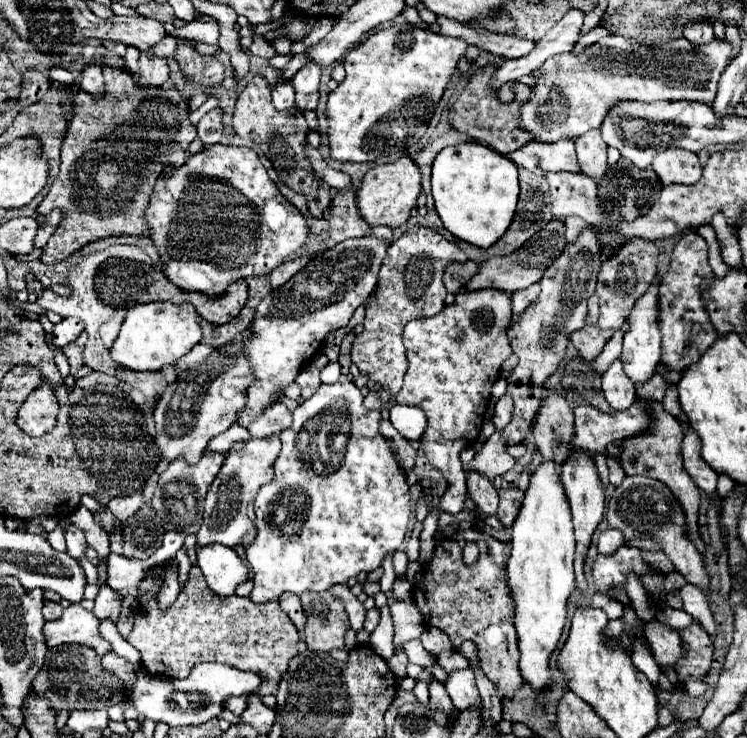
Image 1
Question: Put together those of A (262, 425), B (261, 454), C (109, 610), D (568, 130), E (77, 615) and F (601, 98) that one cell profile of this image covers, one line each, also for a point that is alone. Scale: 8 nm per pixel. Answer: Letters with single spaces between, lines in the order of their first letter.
A
B
C
D F
E

